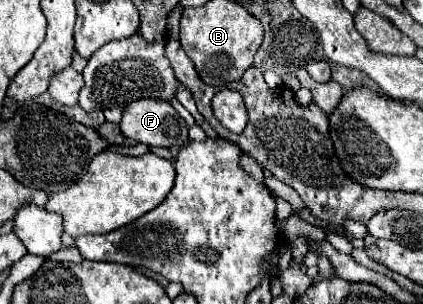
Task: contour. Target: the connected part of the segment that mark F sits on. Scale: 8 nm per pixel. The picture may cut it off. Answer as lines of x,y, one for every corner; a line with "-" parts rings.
140,99
126,105
120,121
120,131
126,139
158,145
182,147
188,143
188,125
166,101

